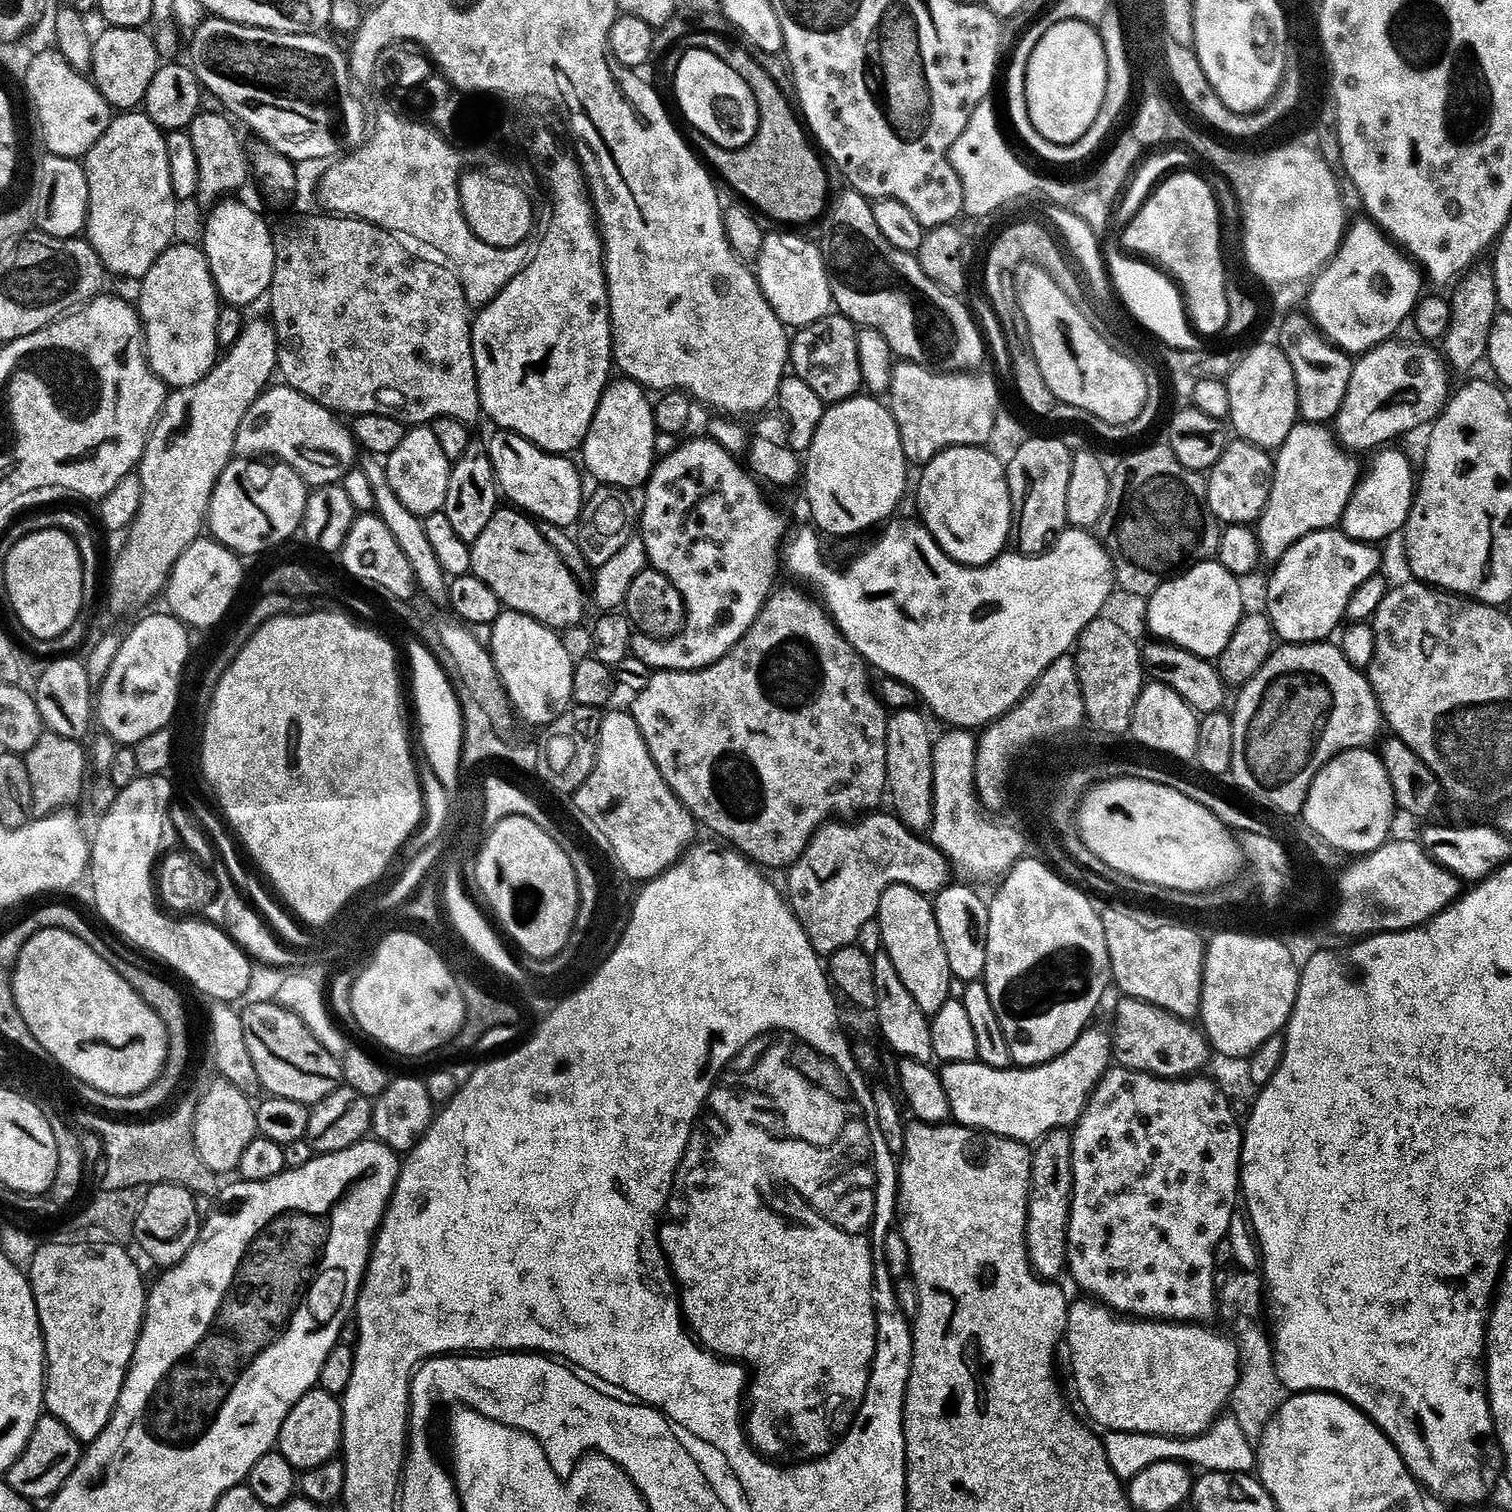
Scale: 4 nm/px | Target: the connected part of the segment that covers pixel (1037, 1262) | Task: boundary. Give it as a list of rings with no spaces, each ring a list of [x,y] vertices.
[[[1057,1128],[1055,1132],[1045,1136],[1035,1145],[1032,1152],[1032,1192],[1028,1196],[1028,1259],[1032,1262],[1032,1270],[1037,1276],[1053,1282],[1059,1281],[1060,1275],[1065,1275],[1068,1266],[1068,1215],[1072,1209],[1072,1134],[1067,1128]]]

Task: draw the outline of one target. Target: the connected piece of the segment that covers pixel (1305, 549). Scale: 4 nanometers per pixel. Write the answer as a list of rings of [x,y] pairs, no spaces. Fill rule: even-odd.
[[[1336,528],[1311,532],[1290,546],[1284,557],[1275,561],[1273,568],[1276,569],[1268,580],[1266,615],[1277,637],[1284,644],[1327,641],[1331,637],[1328,635],[1345,623],[1354,590],[1381,571],[1380,550],[1350,539],[1344,531]]]

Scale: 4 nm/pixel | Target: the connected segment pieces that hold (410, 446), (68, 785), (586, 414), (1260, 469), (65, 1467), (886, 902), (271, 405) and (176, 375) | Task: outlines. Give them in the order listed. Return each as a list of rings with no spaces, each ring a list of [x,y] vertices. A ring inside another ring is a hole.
[[[412,426],[405,431],[402,446],[386,458],[388,484],[396,500],[412,516],[423,518],[444,511],[446,490],[450,490],[450,474],[453,461],[446,458],[438,438],[434,438],[431,427]]]
[[[45,731],[44,735],[40,737],[33,748],[26,753],[26,770],[30,772],[30,791],[34,794],[34,798],[32,799],[32,816],[39,818],[42,816],[49,816],[50,814],[54,814],[55,812],[61,812],[63,808],[72,808],[75,805],[75,800],[79,798],[80,795],[84,792],[84,779],[88,776],[88,756],[84,753],[85,745],[81,743],[79,740],[71,740],[70,738],[62,738],[57,732]]]
[[[598,242],[598,248],[544,248],[535,245],[534,254],[525,263],[524,269],[517,274],[506,287],[488,304],[479,309],[477,318],[472,324],[472,353],[476,367],[476,386],[480,391],[480,407],[485,417],[496,423],[497,429],[505,432],[517,432],[532,444],[537,444],[543,452],[572,454],[579,449],[588,436],[590,426],[594,422],[594,414],[604,397],[604,390],[610,383],[614,372],[612,354],[612,311],[608,305],[608,279],[604,277],[604,242]]]
[[[1233,439],[1218,462],[1207,473],[1208,508],[1224,526],[1248,526],[1259,521],[1272,489],[1274,460],[1263,448]],[[1252,520],[1252,521],[1251,521]]]
[[[45,1414],[40,1417],[38,1426],[34,1428],[34,1434],[30,1438],[26,1450],[8,1472],[6,1483],[29,1502],[51,1501],[80,1465],[81,1455],[82,1445],[79,1438],[70,1434],[68,1427],[62,1422],[58,1422],[58,1418]]]
[[[895,884],[882,894],[880,903],[880,936],[884,939],[883,951],[887,952],[902,986],[910,990],[910,998],[918,1002],[918,1010],[931,1018],[948,1000],[953,999],[954,977],[950,961],[946,959],[946,946],[942,946],[942,934],[938,930],[938,918],[933,901],[927,895],[910,886]]]
[[[272,386],[265,390],[254,402],[254,406],[246,410],[246,418],[242,418],[238,426],[235,455],[240,458],[260,458],[265,452],[268,455],[265,457],[275,458],[279,463],[292,467],[309,486],[340,484],[344,475],[353,471],[355,464],[352,463],[356,460],[356,452],[358,453],[358,445],[351,431],[345,425],[344,428],[340,425],[343,423],[335,412],[318,406],[318,402],[298,394],[298,390],[287,386],[276,387]]]
[[[173,243],[150,266],[147,279],[139,285],[138,303],[148,362],[165,385],[173,389],[194,386],[216,367],[222,308],[203,247],[180,243]]]

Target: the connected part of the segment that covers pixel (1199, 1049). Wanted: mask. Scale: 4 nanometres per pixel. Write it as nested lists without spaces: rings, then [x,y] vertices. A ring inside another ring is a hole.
[[[1120,998],[1120,1001],[1116,1004],[1116,1032],[1111,1033],[1112,1037],[1112,1050],[1114,1053],[1114,1060],[1119,1067],[1129,1068],[1131,1072],[1148,1072],[1151,1076],[1162,1076],[1165,1080],[1179,1080],[1181,1078],[1192,1078],[1200,1072],[1208,1064],[1208,1059],[1213,1059],[1214,1053],[1212,1050],[1212,1045],[1208,1043],[1207,1036],[1204,1035],[1203,1031],[1193,1021],[1183,1020],[1178,1018],[1174,1014],[1170,1014],[1165,1008],[1159,1008],[1153,1004],[1147,1004],[1141,1000],[1133,1000],[1131,998]]]

